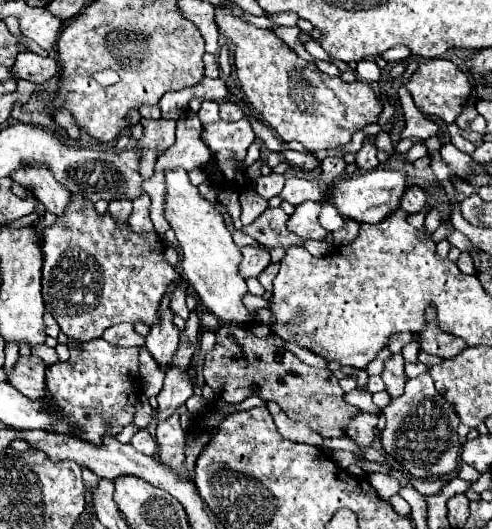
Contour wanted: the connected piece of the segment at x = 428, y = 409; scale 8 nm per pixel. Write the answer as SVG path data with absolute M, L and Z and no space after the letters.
M422 374L406 382L406 392L392 400L384 410L386 428L380 434L384 450L414 478L436 478L450 476L458 470L460 442L458 442L458 424L454 406L434 388L430 374Z

